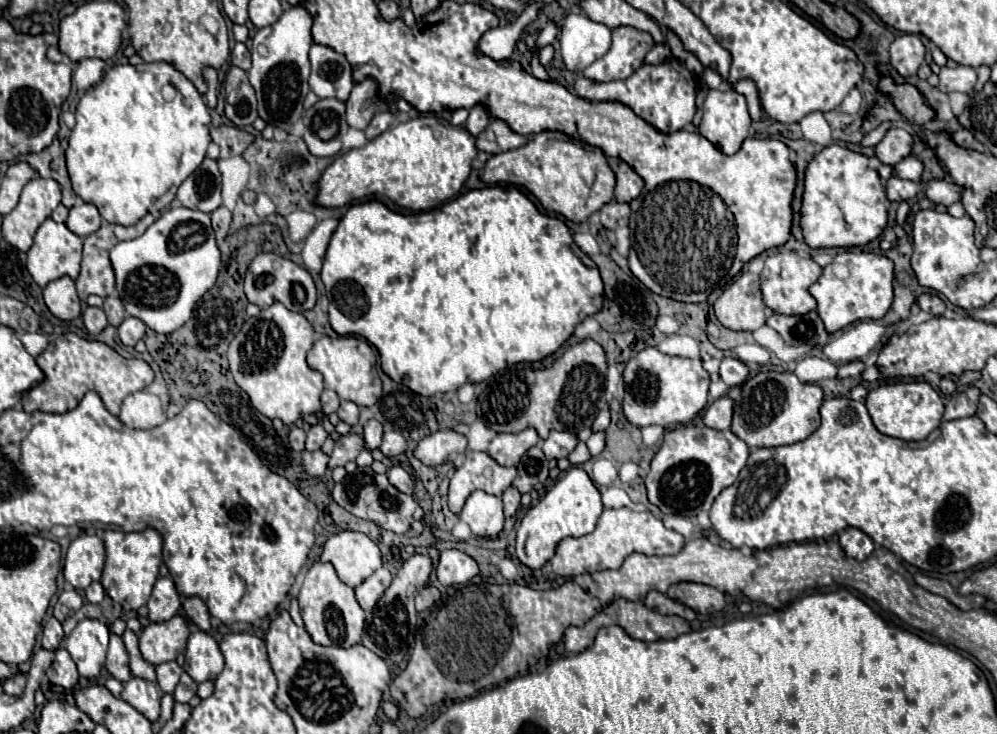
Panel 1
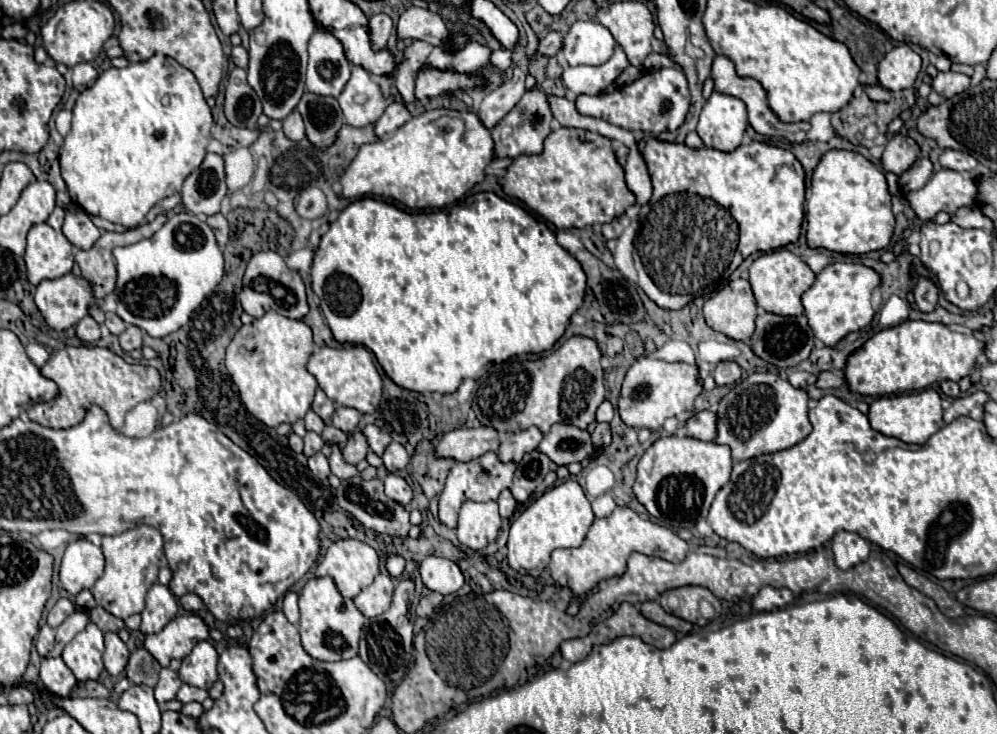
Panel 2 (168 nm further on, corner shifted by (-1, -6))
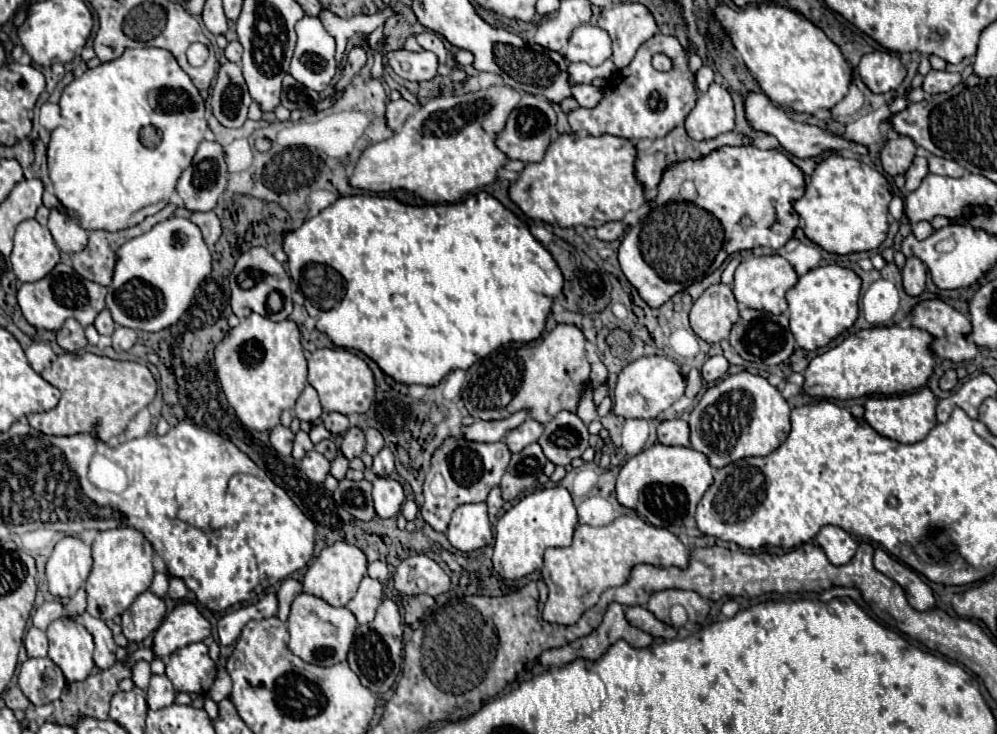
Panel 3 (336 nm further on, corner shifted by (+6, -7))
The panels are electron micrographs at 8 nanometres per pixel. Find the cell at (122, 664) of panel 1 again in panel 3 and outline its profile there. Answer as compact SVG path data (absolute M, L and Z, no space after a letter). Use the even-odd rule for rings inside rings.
M87 613L81 615L81 623L85 625L85 629L93 635L93 643L95 643L95 651L93 651L93 661L99 669L107 669L111 667L117 659L115 659L115 651L117 645L113 641L111 629L105 625L105 621L95 619Z

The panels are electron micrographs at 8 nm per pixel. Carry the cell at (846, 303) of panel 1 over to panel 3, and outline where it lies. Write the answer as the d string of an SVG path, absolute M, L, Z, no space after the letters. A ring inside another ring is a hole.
M827 265L817 267L799 277L799 281L785 293L789 303L789 327L799 347L807 351L829 345L841 331L849 329L859 313L861 279L845 267Z

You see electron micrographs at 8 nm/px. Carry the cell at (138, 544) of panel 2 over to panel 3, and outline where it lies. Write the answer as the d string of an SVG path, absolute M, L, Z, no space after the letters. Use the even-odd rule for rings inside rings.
M117 527L109 531L99 531L93 545L93 569L87 577L87 613L109 621L115 615L121 615L133 599L151 587L153 579L153 547L143 537L141 531L131 527Z

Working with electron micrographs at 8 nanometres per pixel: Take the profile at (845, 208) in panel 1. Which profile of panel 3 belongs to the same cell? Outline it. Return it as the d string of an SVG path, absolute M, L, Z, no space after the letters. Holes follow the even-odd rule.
M829 155L813 171L805 195L795 203L795 211L805 221L803 231L813 243L817 243L819 247L823 247L829 253L849 255L849 253L857 253L857 251L877 249L885 241L887 229L889 229L889 225L887 225L887 205L889 205L891 197L893 197L891 185L877 169L871 169L867 163L863 163L859 159Z

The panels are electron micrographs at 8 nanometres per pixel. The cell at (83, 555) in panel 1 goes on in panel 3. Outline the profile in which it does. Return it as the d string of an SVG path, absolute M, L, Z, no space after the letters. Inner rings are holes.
M63 537L47 561L47 585L55 597L73 597L91 571L91 547L79 537Z

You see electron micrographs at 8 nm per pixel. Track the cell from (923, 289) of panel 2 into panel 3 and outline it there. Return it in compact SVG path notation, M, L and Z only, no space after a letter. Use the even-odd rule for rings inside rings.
M909 257L905 267L903 267L903 287L909 295L917 297L925 291L925 277L927 277L927 271L925 271L925 265L921 259L917 257Z

